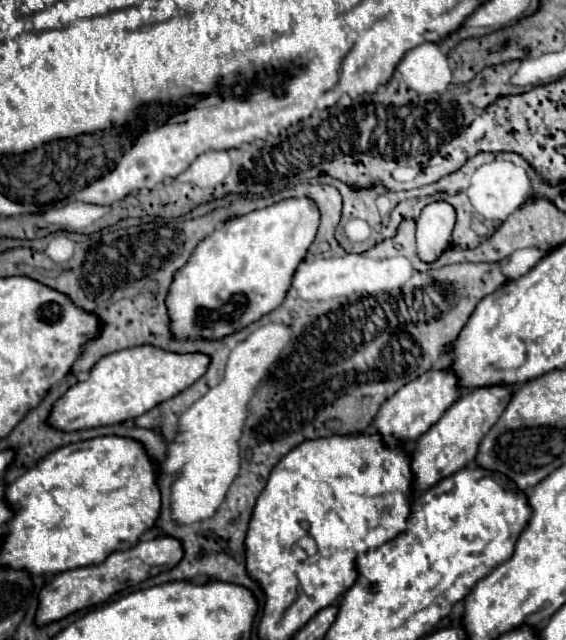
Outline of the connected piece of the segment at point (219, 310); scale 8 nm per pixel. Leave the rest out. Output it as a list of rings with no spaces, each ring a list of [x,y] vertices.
[[[288,198],[216,228],[172,278],[166,296],[170,334],[178,340],[222,340],[280,306],[318,222],[320,214],[310,198]]]

